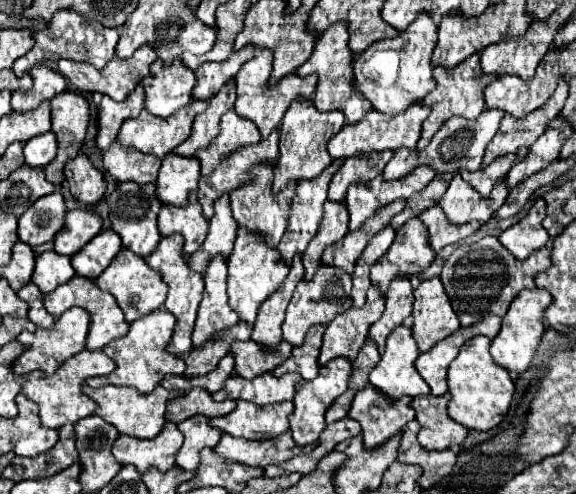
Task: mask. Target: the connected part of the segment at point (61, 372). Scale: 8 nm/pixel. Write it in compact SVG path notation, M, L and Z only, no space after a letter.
M84 350L72 358L68 358L64 362L64 366L60 366L54 374L50 376L42 376L42 378L34 378L34 376L28 376L24 378L22 382L22 394L26 398L30 398L32 402L38 404L38 416L40 416L40 422L46 426L46 428L62 428L66 422L78 422L80 418L86 418L90 414L94 414L96 410L96 402L92 402L92 398L88 398L84 392L82 392L82 384L86 378L90 376L106 376L114 370L114 362L112 358L108 358L102 350Z

